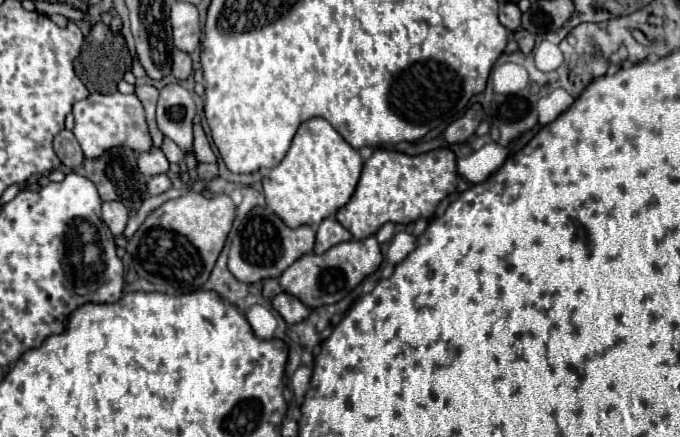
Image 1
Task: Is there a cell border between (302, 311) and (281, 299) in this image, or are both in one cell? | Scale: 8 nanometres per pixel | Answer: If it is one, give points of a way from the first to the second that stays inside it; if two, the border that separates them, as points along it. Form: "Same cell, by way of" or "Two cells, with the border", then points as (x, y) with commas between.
Same cell, by way of (291, 317)

